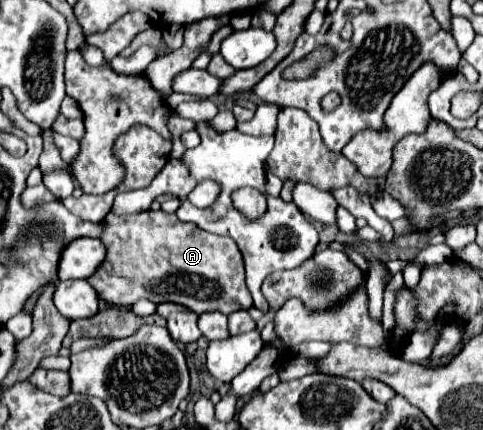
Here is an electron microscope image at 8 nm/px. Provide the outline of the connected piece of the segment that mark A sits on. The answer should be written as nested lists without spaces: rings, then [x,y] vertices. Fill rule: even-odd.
[[[143,211],[135,215],[107,215],[107,233],[103,233],[103,243],[107,245],[107,261],[99,267],[99,273],[91,275],[87,281],[97,289],[99,297],[109,305],[131,307],[139,299],[149,299],[153,303],[179,303],[195,313],[203,311],[221,311],[225,315],[251,309],[253,299],[245,285],[245,267],[241,253],[229,237],[219,237],[199,229],[195,223],[181,223],[175,215],[163,211]]]

